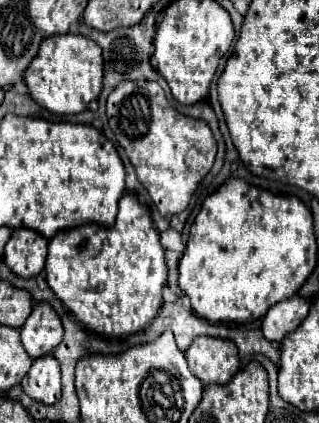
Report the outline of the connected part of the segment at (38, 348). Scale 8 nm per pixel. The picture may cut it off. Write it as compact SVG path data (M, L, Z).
M36 302L30 318L20 328L22 344L32 358L52 354L62 340L62 334L62 322L48 302Z

